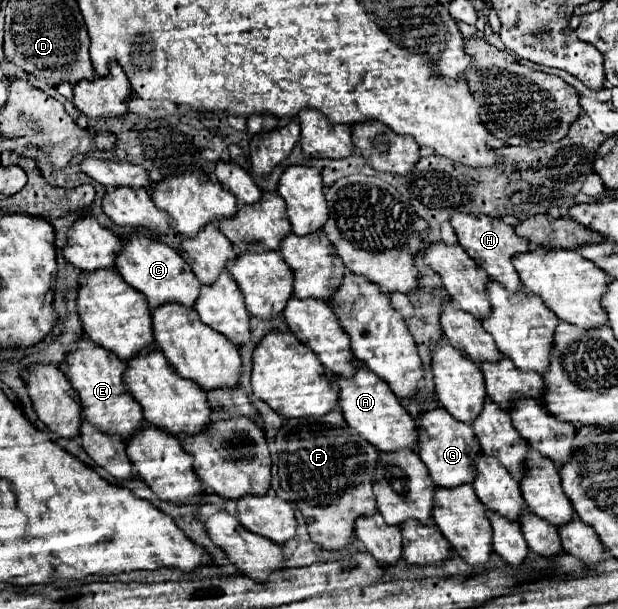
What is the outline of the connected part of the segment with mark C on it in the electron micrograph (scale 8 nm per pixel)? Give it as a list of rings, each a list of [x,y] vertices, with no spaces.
[[[133,234],[123,240],[123,250],[115,260],[115,270],[129,282],[135,290],[145,294],[149,306],[159,306],[163,302],[181,302],[183,306],[193,306],[199,298],[199,282],[189,270],[189,264],[179,256],[177,250],[169,248],[161,240],[145,234]]]

